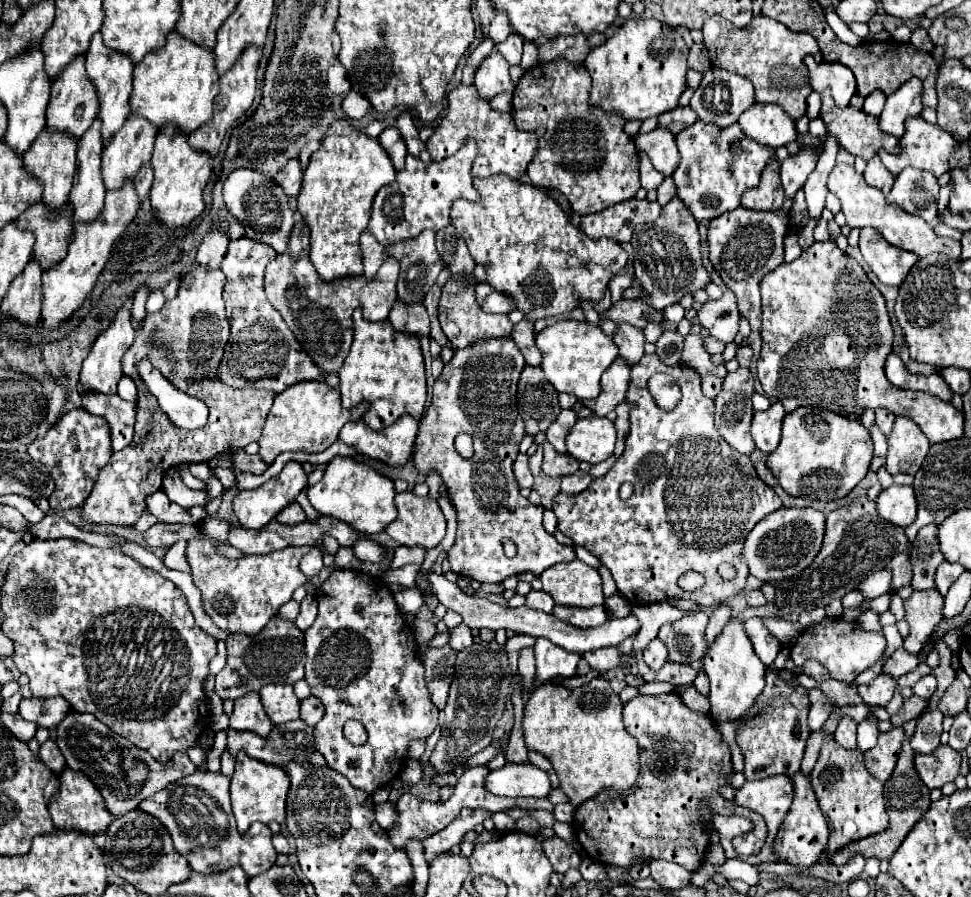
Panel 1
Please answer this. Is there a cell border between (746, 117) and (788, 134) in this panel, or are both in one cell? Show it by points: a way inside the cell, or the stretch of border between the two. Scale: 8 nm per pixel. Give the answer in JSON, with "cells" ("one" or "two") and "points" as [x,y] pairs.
{"cells":"one","points":[[783,138]]}

